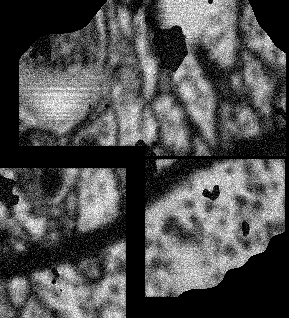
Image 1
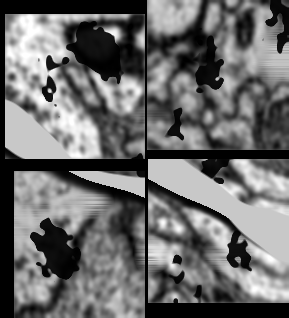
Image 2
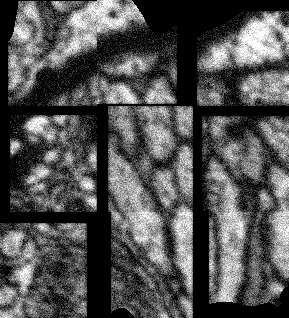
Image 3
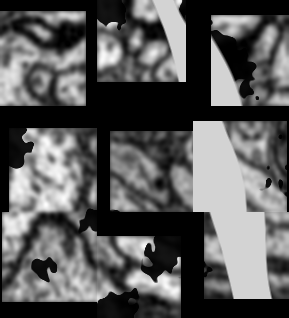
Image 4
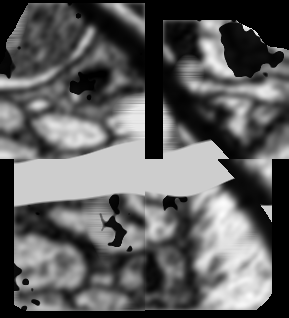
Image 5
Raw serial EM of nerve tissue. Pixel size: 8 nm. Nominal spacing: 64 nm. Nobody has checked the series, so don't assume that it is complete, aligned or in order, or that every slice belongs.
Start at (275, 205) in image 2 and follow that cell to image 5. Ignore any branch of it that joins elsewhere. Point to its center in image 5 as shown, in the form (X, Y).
(62, 133)

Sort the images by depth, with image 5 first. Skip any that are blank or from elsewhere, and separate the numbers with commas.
5, 1, 3, 4, 2

